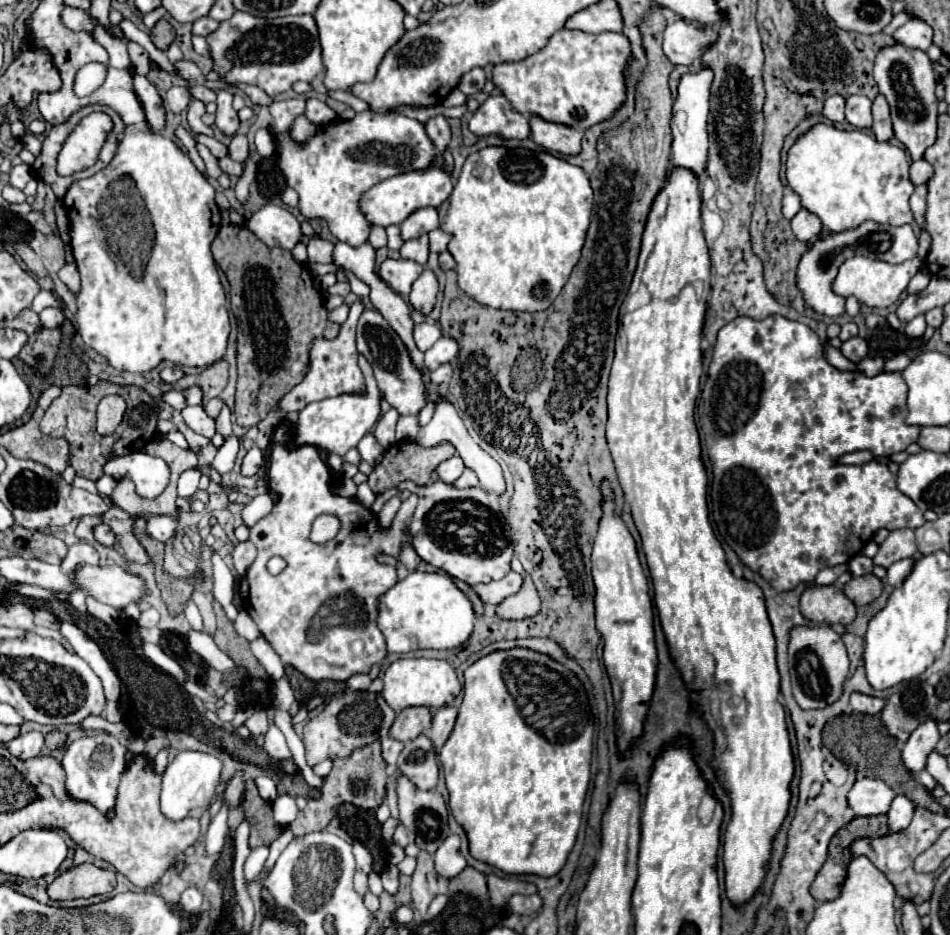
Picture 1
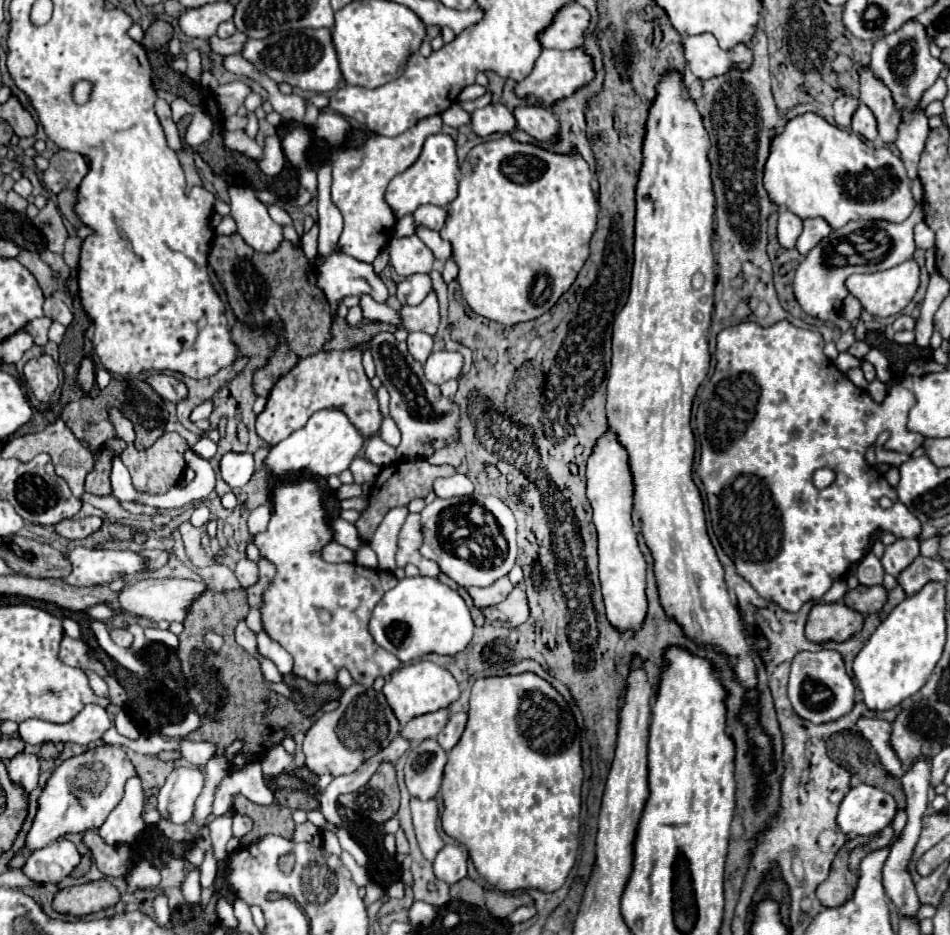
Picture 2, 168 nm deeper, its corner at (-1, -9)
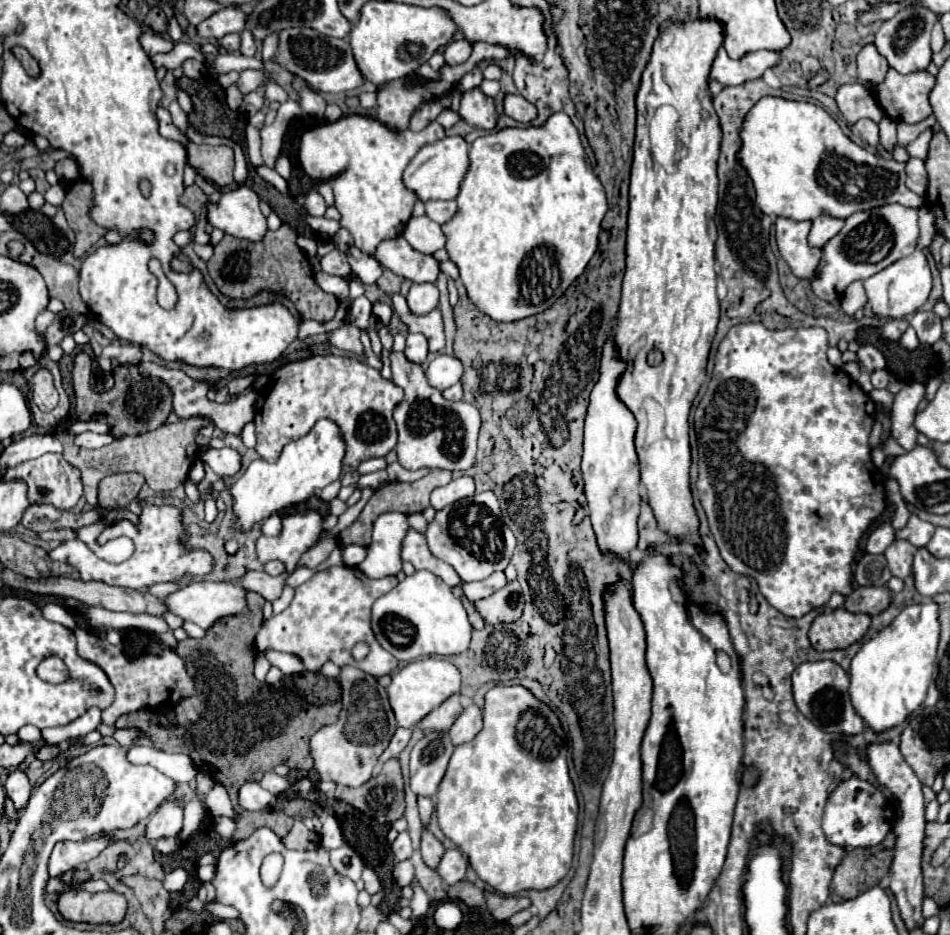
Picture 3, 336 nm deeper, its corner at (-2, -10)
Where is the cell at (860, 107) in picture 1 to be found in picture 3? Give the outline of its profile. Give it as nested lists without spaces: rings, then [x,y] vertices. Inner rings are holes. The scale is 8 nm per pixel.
[[[859,120],[855,124],[855,130],[859,132],[859,136],[869,144],[869,146],[877,146],[879,144],[879,126],[873,120]]]

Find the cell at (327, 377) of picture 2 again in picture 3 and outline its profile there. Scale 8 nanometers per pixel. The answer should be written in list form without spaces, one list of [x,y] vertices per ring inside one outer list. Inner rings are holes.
[[[327,354],[289,362],[275,370],[269,382],[259,390],[255,450],[263,460],[275,462],[285,444],[309,434],[317,420],[329,418],[339,426],[341,438],[345,438],[343,466],[359,466],[365,458],[383,458],[397,444],[393,408],[403,396],[405,392],[393,380],[385,380],[379,370],[359,358]]]

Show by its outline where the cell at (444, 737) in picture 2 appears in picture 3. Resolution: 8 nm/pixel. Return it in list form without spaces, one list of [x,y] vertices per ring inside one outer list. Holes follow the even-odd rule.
[[[469,704],[463,710],[463,714],[455,720],[455,724],[449,728],[449,736],[451,736],[453,744],[459,746],[459,744],[465,744],[465,742],[473,740],[481,732],[481,726],[483,726],[481,708],[475,706],[475,704]]]

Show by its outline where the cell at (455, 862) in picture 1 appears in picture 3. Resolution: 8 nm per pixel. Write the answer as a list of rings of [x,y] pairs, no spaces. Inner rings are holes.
[[[453,848],[453,850],[447,850],[439,862],[439,876],[451,886],[451,884],[457,884],[459,880],[465,878],[465,868],[467,868],[467,860],[465,856]]]

